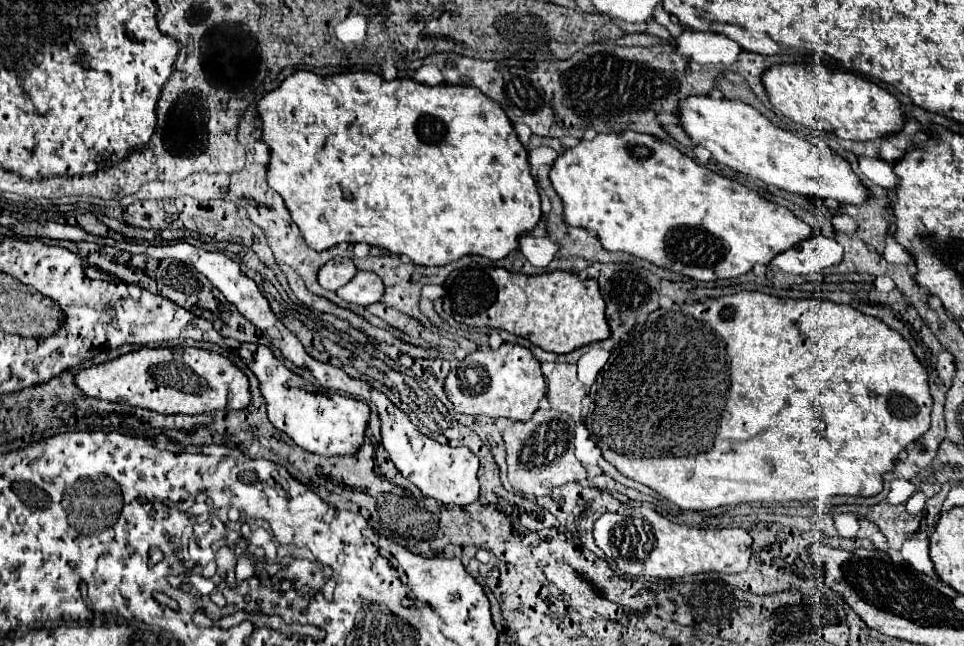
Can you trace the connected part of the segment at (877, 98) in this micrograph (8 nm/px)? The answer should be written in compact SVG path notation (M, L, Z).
M779 64L763 74L763 84L771 104L793 122L833 132L839 138L867 142L897 134L905 124L905 114L895 96L855 72L829 70L823 64Z

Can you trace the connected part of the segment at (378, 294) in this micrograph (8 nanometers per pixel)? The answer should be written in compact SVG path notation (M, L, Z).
M359 270L345 286L337 290L337 296L345 302L369 306L383 298L383 280L369 270Z

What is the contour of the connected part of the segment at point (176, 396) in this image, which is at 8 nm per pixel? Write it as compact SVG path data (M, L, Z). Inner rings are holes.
M179 346L179 348L139 348L103 364L81 368L75 384L91 398L125 402L155 410L159 414L201 414L207 410L241 410L251 402L247 376L225 356Z

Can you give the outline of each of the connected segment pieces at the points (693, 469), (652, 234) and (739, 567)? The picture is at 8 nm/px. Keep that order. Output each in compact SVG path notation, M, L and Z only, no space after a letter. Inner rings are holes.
M737 292L707 302L673 306L669 310L653 312L647 320L647 328L631 330L619 346L609 348L609 354L607 366L601 370L593 390L589 392L589 408L585 410L583 424L587 426L591 440L599 446L603 458L623 476L653 488L663 498L685 510L709 510L753 500L821 502L833 496L877 496L883 490L881 474L893 470L897 454L905 450L907 444L919 440L931 426L933 398L929 392L927 368L919 362L903 336L873 316L865 316L851 306L829 300L781 300L763 292ZM821 418L827 422L827 430L823 432L819 432Z
M633 130L597 134L593 140L581 140L579 146L565 150L555 160L549 178L555 192L563 198L569 226L593 230L611 252L621 250L633 254L693 280L709 282L747 274L755 264L769 264L777 254L813 234L811 226L785 206L773 204L739 182L699 166L675 146Z
M621 506L613 514L603 514L593 528L595 544L617 562L621 574L633 578L677 578L699 572L739 574L747 570L751 558L751 536L743 528L725 528L725 542L721 530L699 530L681 526L657 514L653 508Z

